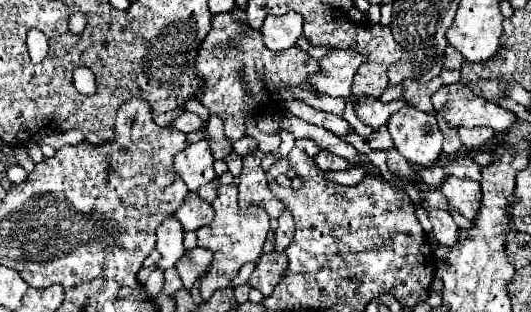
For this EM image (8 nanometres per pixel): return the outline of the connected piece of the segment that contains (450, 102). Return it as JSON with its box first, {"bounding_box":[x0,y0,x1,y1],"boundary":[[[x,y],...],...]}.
{"bounding_box":[431,85,515,133],"boundary":[[[443,85],[431,95],[433,111],[447,121],[447,125],[459,127],[489,127],[493,131],[505,133],[515,123],[515,113],[489,103],[463,85]]]}

